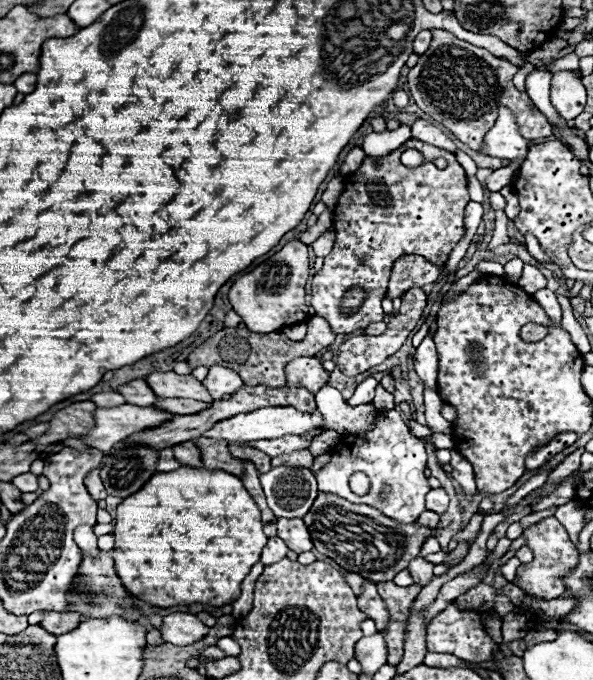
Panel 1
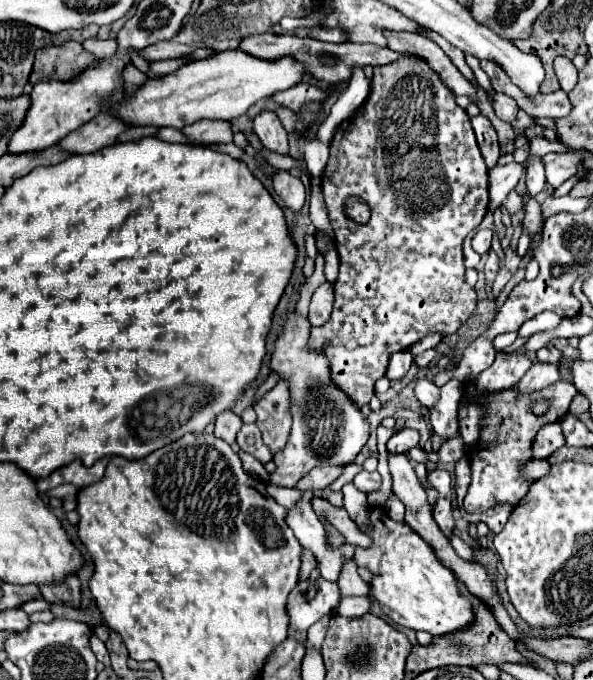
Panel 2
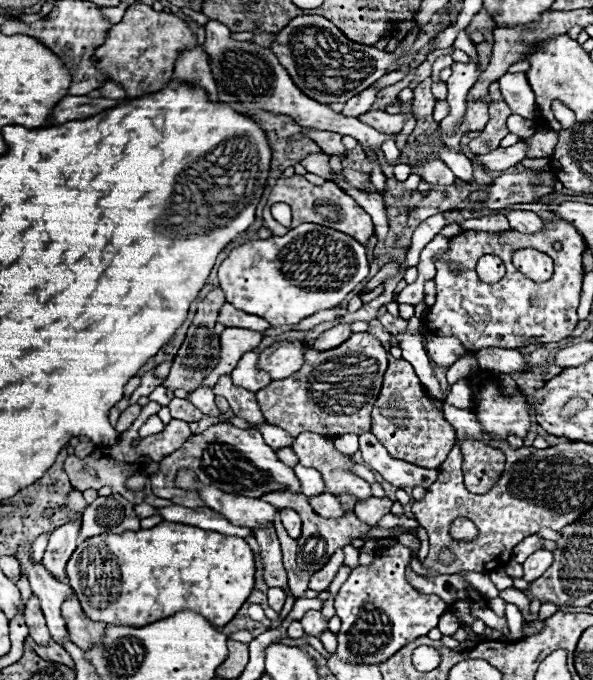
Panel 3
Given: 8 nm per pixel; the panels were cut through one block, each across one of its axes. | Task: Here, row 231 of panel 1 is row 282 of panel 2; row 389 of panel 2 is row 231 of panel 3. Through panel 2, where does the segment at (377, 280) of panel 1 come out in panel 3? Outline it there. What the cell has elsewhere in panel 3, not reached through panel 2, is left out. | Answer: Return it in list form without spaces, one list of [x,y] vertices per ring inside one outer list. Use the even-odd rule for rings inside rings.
[[[304,176],[278,178],[276,186],[272,188],[272,194],[268,196],[268,204],[264,208],[264,226],[270,228],[274,236],[284,236],[288,230],[292,230],[292,228],[296,228],[304,222],[312,222],[312,224],[320,224],[320,226],[340,230],[340,232],[356,238],[362,244],[366,244],[370,240],[370,236],[374,236],[374,224],[372,224],[370,216],[356,204],[356,200],[352,196],[348,196],[344,190],[340,190],[334,182],[328,180],[322,186],[314,186]],[[276,202],[286,202],[286,204],[292,206],[292,224],[288,228],[278,224],[270,214],[270,206],[276,204]]]

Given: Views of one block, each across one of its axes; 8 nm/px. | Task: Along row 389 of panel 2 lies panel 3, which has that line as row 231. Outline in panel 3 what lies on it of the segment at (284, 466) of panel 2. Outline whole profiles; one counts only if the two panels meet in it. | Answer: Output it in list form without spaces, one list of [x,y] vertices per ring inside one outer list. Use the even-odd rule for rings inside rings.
[[[300,224],[284,236],[246,242],[234,248],[218,268],[226,302],[266,318],[272,326],[298,324],[320,310],[338,306],[366,276],[366,248],[348,234],[318,224]]]

